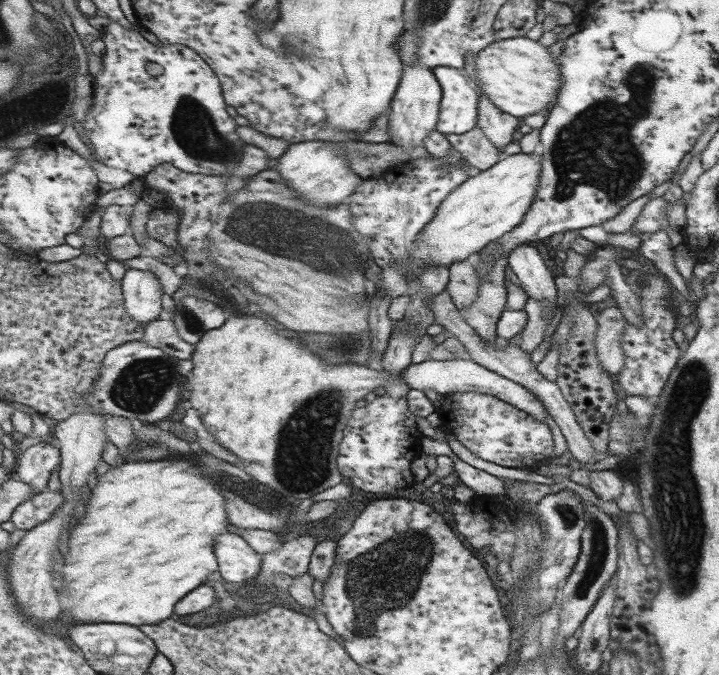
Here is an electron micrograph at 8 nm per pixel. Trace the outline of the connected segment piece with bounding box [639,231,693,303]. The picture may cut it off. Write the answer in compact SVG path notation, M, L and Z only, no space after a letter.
M666 231L648 233L648 236L641 239L639 248L642 255L651 261L659 271L670 277L674 288L684 296L684 300L690 303L693 298L684 278L675 266L674 247Z

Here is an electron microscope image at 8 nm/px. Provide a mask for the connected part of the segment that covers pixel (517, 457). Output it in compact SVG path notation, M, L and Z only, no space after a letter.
M474 391L446 393L439 411L443 422L441 429L454 434L464 448L482 460L508 468L528 469L552 454L554 442L550 428L498 397Z

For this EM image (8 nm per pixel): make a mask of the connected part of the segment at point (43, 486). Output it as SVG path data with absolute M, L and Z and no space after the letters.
M41 442L23 450L13 476L30 484L33 494L38 495L48 490L54 470L61 467L63 462L61 448L56 448L50 442Z

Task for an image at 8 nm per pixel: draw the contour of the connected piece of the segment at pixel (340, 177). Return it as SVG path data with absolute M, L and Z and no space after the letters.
M328 138L294 144L279 159L277 170L284 176L283 180L314 206L339 206L362 183L362 178L350 168L342 144L329 142Z

